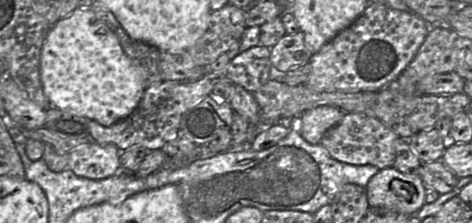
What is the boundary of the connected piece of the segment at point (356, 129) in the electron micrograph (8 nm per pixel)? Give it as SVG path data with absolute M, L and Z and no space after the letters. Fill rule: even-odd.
M345 113L343 119L327 130L320 144L337 161L350 165L373 165L385 169L395 162L395 141L399 137L380 120L365 114Z

